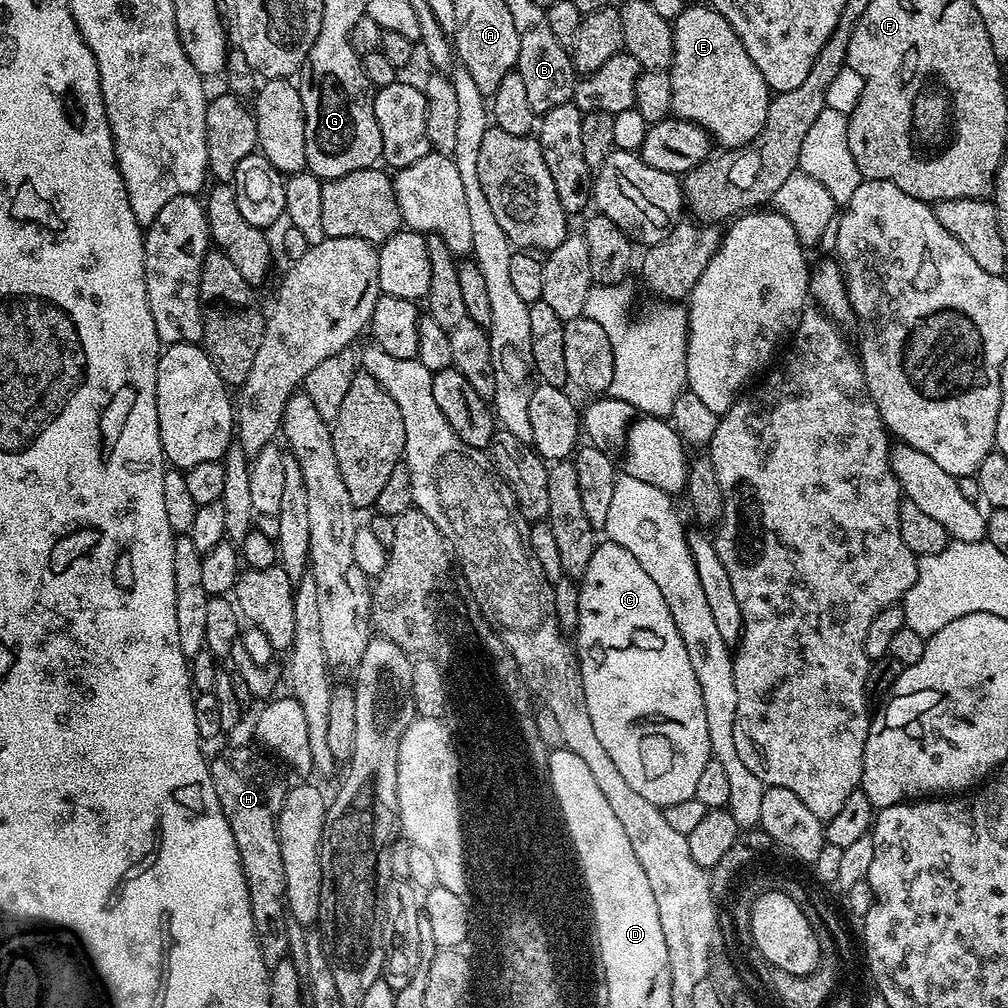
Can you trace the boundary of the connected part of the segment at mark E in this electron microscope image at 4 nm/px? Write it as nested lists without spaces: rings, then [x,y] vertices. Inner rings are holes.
[[[689,3],[682,10],[682,14],[678,14],[678,18],[672,21],[672,37],[672,112],[679,119],[688,120],[707,130],[721,149],[731,150],[747,146],[764,128],[768,117],[770,89],[766,78],[762,78],[762,70],[754,66],[754,58],[746,54],[746,46],[742,46],[730,22],[726,22],[726,18],[722,18],[722,14],[715,12],[707,3]]]

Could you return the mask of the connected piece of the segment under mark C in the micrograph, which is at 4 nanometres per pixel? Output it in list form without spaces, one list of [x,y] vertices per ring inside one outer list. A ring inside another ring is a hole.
[[[611,542],[597,543],[594,558],[590,558],[590,566],[586,566],[586,574],[579,580],[580,597],[578,598],[578,622],[574,629],[574,647],[580,662],[580,677],[586,694],[586,710],[590,710],[590,722],[594,722],[594,730],[606,754],[610,754],[614,766],[618,766],[618,774],[626,778],[626,782],[636,793],[642,794],[646,802],[657,804],[661,810],[678,802],[695,797],[698,778],[706,762],[712,759],[710,746],[710,730],[706,730],[706,706],[702,702],[702,690],[698,686],[698,678],[694,678],[694,666],[690,666],[690,654],[686,654],[686,642],[682,642],[682,634],[678,634],[678,626],[674,626],[674,618],[670,618],[670,606],[666,606],[666,598],[662,598],[662,590],[658,590],[654,578],[642,570],[638,558],[630,554],[622,546]]]

